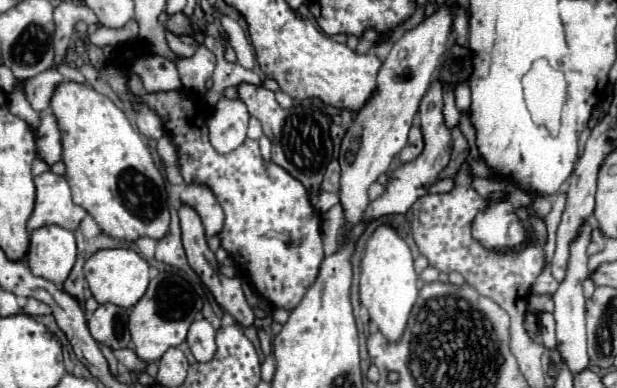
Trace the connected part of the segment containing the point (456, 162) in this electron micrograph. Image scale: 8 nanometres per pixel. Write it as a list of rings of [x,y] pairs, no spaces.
[[[458,127],[452,129],[452,139],[454,139],[454,145],[452,145],[452,161],[450,161],[448,169],[444,169],[442,177],[454,177],[460,171],[460,167],[462,167],[466,155],[468,155],[468,143],[466,143],[466,139],[460,133]]]

